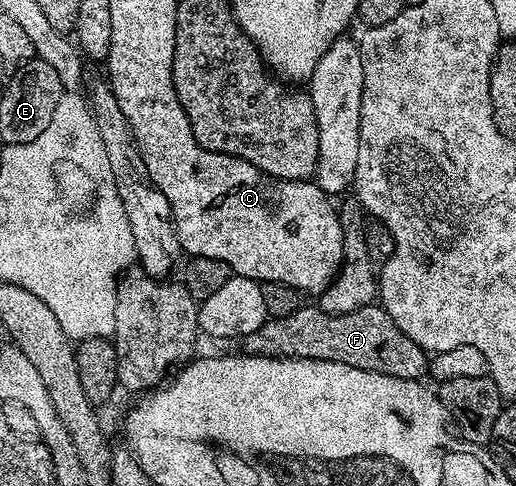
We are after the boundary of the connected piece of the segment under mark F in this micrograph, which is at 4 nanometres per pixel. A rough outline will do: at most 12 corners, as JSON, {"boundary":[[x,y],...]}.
{"boundary":[[381,305],[267,318],[245,354],[421,380],[428,353]]}

